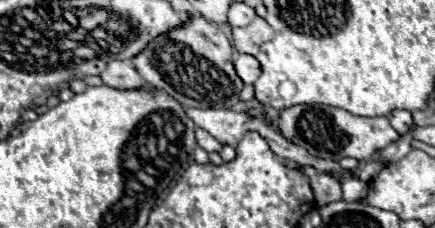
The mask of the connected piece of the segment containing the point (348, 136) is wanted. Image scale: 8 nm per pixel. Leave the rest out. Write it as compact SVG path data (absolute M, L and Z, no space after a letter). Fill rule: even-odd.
M326 104L290 106L280 112L276 128L284 138L288 138L294 144L304 146L312 156L330 158L330 160L340 160L344 156L352 156L358 160L370 160L376 152L380 152L382 148L386 148L388 144L400 138L398 132L390 126L388 118L384 116L376 116L376 118L354 116L346 112L344 108L334 108Z

